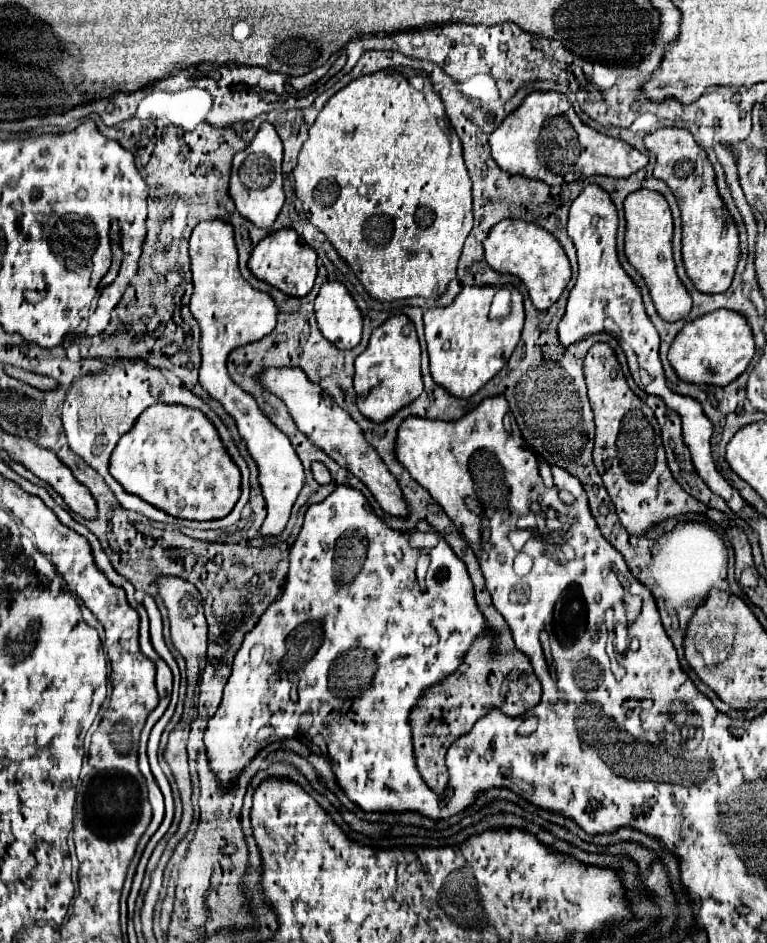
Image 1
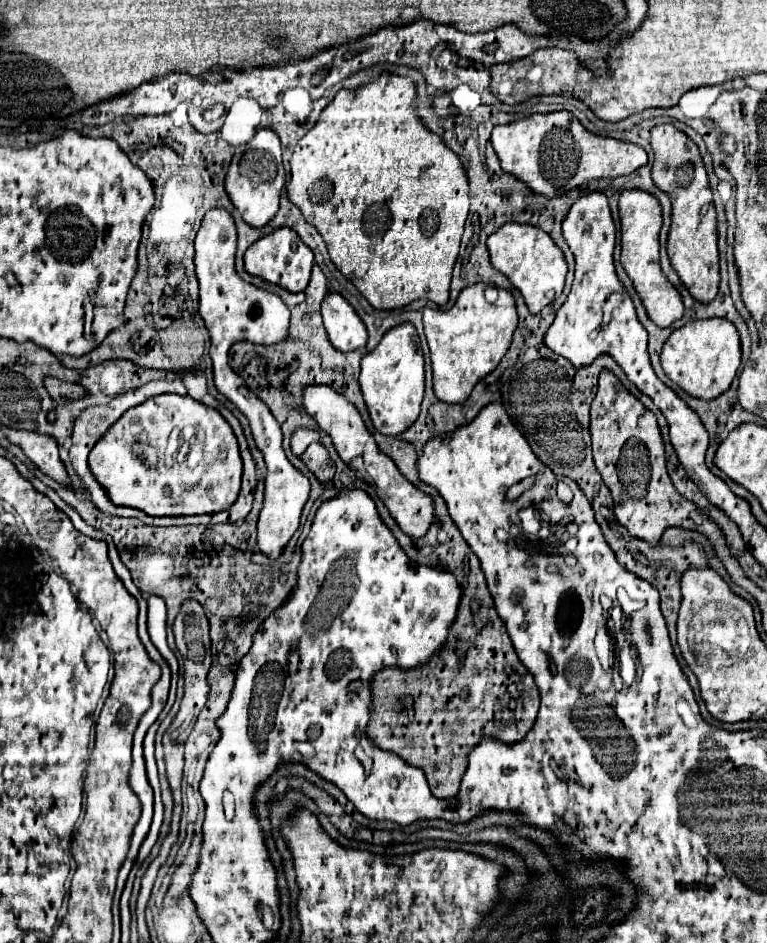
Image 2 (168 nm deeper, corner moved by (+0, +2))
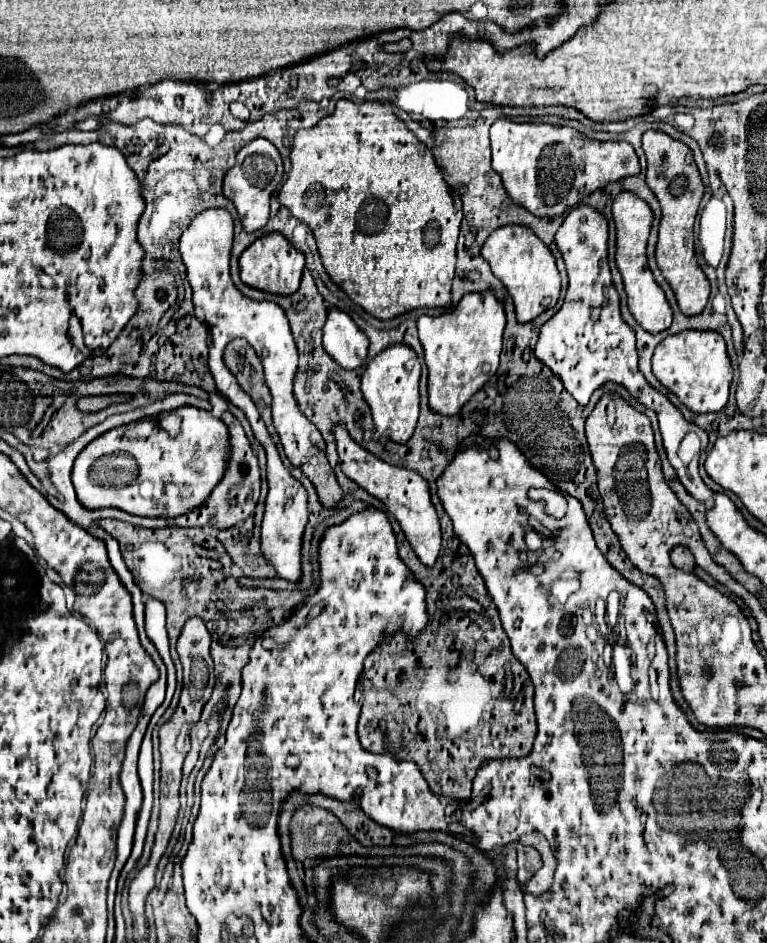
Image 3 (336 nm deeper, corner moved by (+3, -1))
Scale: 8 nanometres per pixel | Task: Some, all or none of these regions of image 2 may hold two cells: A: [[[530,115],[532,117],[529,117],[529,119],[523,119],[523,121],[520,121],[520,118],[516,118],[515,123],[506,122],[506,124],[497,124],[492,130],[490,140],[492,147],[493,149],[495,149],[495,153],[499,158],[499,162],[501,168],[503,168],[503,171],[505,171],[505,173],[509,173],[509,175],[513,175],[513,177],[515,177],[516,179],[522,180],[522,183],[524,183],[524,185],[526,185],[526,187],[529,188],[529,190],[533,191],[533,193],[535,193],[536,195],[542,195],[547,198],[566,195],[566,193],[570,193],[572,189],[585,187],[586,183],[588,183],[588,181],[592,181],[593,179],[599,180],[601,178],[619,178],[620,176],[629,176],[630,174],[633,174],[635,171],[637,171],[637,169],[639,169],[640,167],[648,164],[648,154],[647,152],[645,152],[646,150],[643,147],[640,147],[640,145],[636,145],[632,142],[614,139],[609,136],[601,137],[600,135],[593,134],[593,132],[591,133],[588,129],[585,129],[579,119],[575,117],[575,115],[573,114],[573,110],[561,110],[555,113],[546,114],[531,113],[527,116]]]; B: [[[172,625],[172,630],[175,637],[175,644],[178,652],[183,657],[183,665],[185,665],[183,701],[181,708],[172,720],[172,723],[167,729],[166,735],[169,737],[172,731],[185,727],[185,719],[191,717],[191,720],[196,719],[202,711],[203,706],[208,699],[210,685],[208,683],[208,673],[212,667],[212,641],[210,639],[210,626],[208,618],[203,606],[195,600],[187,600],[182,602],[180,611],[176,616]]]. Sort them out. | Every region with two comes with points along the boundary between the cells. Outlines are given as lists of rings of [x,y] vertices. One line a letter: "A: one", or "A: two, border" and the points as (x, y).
A: one
B: one

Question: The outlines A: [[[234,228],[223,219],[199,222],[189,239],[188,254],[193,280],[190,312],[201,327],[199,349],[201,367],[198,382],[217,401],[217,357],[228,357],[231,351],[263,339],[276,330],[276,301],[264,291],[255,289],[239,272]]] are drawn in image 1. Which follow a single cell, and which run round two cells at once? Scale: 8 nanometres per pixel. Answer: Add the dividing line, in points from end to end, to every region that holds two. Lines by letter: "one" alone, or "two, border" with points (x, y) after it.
A: one

